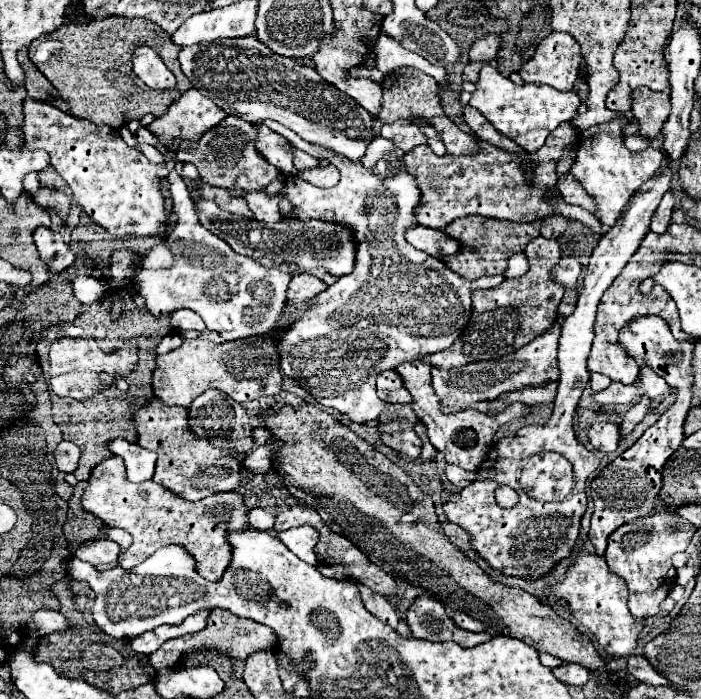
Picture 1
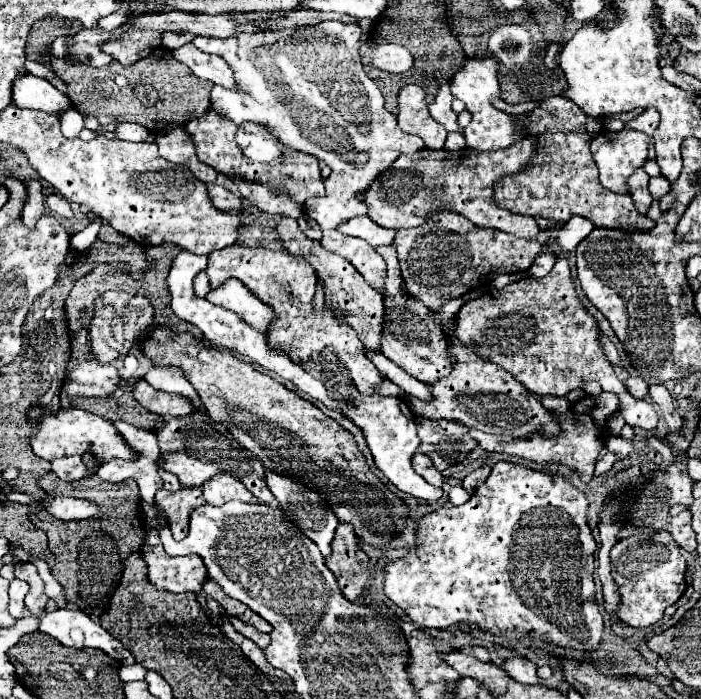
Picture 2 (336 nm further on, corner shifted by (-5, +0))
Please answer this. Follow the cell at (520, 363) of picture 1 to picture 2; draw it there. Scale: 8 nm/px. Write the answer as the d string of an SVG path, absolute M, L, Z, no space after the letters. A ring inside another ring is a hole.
M393 244L379 246L377 252L387 262L387 278L383 290L385 316L383 316L383 332L381 332L381 354L387 356L397 366L401 366L411 376L415 376L419 382L427 386L435 384L437 380L441 380L441 376L449 374L449 352L445 352L445 338L439 326L435 324L435 320L431 320L429 308L407 292L399 272L395 246Z

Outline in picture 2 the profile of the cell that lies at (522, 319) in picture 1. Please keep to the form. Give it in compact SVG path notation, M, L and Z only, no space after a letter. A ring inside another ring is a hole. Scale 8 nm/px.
M559 258L553 270L545 278L525 278L511 282L503 290L491 290L479 296L477 300L469 300L461 306L457 314L457 338L465 340L465 344L473 344L481 356L493 360L495 364L505 366L517 382L521 382L531 394L551 394L551 396L565 396L571 390L581 388L583 380L597 380L603 390L613 392L621 400L621 414L631 428L641 430L655 430L657 428L657 412L651 402L633 400L623 388L623 382L615 376L611 362L603 354L603 346L599 342L601 332L597 320L587 312L581 300L575 294L575 286L569 274L569 264L565 258Z

